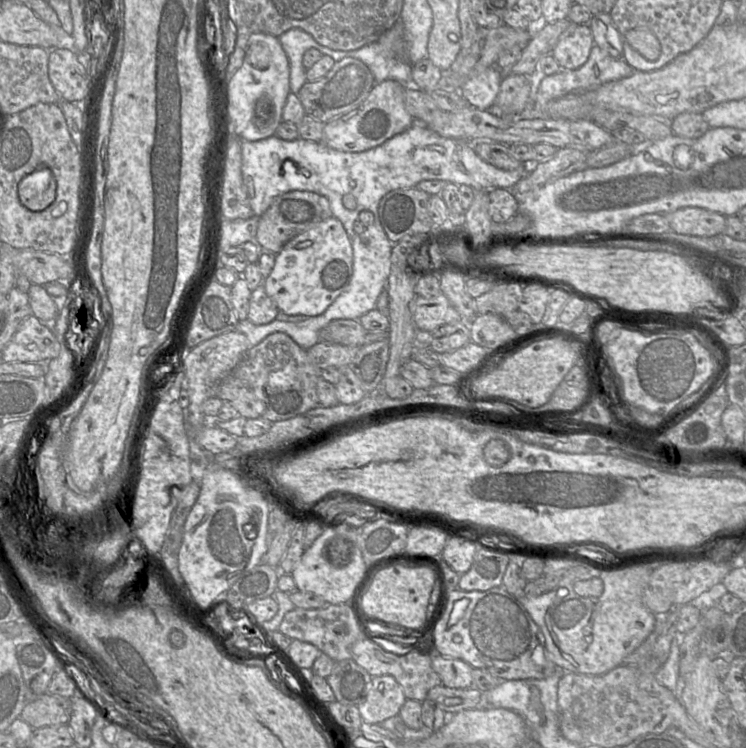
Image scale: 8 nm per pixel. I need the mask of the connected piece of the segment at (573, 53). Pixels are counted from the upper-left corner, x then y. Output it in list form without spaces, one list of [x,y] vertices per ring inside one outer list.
[[[572,23],[562,33],[552,55],[561,69],[574,70],[586,63],[593,46],[593,35],[589,25]]]

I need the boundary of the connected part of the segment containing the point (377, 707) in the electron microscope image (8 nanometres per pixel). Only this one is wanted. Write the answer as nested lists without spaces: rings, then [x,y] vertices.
[[[391,675],[375,676],[365,699],[357,705],[364,724],[378,724],[399,714],[406,701],[402,687]]]

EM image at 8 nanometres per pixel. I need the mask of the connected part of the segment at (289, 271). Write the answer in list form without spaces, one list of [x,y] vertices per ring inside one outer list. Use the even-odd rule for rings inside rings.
[[[334,216],[318,222],[289,240],[276,254],[274,267],[264,280],[267,295],[287,315],[313,317],[322,314],[348,285],[353,266],[352,242],[343,224]]]

